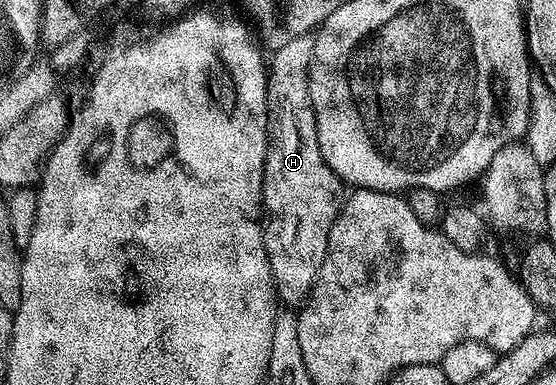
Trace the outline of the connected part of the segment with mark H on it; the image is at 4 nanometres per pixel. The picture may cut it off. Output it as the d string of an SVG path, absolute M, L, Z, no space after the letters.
M290 42L272 54L267 68L269 145L261 191L265 249L278 301L285 306L301 306L317 281L319 266L323 266L327 254L331 226L341 213L343 182L331 170L319 146L309 89L315 46L312 42Z

